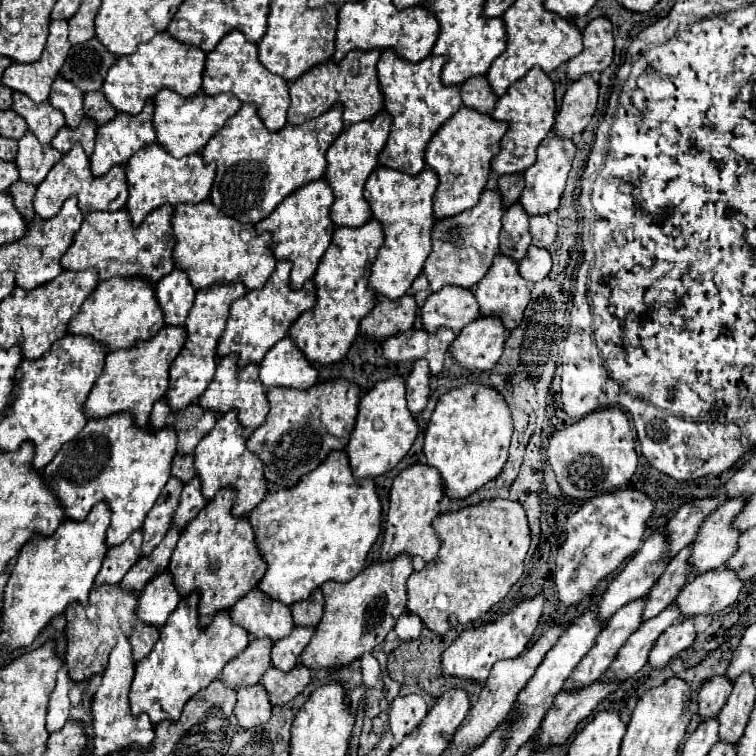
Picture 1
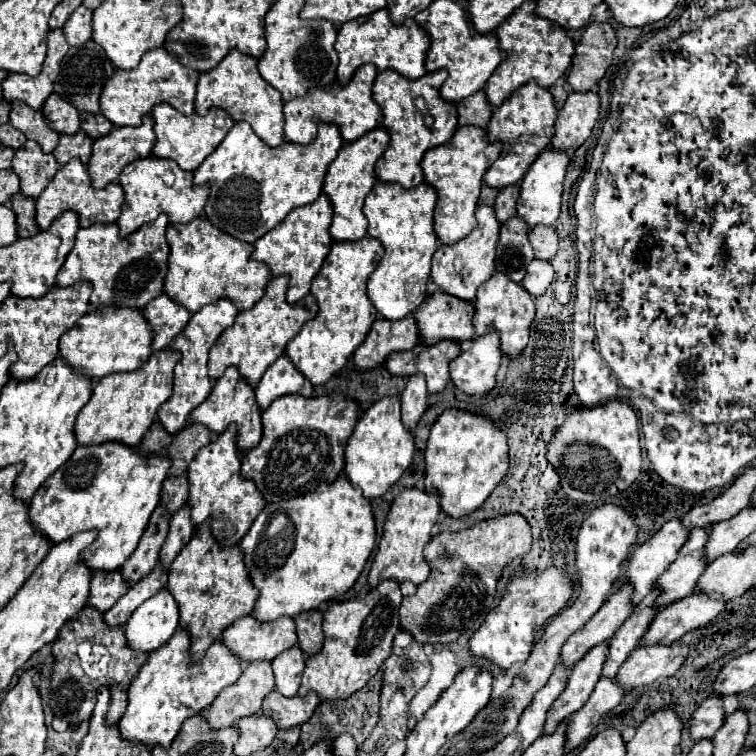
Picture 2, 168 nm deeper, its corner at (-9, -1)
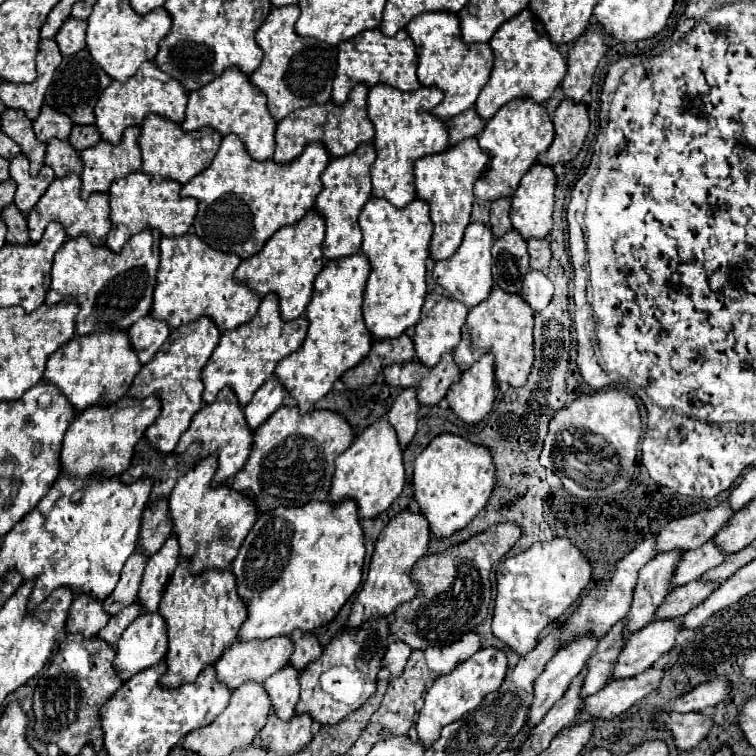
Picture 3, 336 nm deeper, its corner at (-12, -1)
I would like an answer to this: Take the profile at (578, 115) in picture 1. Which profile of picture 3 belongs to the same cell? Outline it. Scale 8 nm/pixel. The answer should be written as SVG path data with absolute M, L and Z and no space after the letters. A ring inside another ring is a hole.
M564 99L554 111L552 123L556 129L556 137L552 145L538 157L540 165L550 165L550 167L560 163L562 165L570 163L582 149L582 143L590 129L588 109L582 103Z

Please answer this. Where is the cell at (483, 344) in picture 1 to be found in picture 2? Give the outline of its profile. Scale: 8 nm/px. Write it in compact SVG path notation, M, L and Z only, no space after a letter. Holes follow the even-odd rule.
M489 331L489 333L481 335L481 337L477 337L473 341L471 349L461 351L461 355L451 361L451 379L461 391L465 391L469 395L485 395L487 391L491 391L495 387L495 375L499 371L499 365L501 365L499 333Z

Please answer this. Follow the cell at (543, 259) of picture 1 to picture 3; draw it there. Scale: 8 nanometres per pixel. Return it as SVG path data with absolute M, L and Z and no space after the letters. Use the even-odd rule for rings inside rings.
M528 271L522 285L522 299L532 307L532 311L542 311L548 307L554 293L552 281L542 271Z

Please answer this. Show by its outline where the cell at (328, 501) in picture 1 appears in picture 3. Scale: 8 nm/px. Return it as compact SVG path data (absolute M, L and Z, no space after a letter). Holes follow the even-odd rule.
M350 499L340 505L310 501L304 507L278 507L272 513L260 513L232 563L238 595L248 609L248 619L242 623L238 639L270 639L290 635L294 629L314 631L328 625L362 581L364 553L364 533L358 519L358 507Z

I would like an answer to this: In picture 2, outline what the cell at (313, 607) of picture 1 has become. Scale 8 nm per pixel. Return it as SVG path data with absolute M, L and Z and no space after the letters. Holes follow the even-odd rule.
M311 609L305 613L299 613L295 617L295 625L297 625L297 637L299 637L299 647L313 655L317 653L317 649L321 649L321 641L323 641L323 613L319 609Z

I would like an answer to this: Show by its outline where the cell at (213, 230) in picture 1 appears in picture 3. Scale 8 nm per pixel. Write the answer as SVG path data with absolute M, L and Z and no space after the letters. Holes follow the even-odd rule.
M194 233L184 237L162 237L160 239L160 267L156 275L154 301L150 315L154 319L166 321L170 329L192 323L198 317L208 317L214 321L220 333L232 331L248 323L258 311L260 297L256 297L248 287L234 281L234 269L240 265L240 257L228 257L208 249Z

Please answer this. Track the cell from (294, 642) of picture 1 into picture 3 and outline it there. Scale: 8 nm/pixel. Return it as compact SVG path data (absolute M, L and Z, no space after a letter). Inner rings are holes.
M284 667L268 681L264 681L264 689L272 701L272 711L278 719L290 721L294 715L294 707L300 695L300 683L298 683L298 671L292 667Z

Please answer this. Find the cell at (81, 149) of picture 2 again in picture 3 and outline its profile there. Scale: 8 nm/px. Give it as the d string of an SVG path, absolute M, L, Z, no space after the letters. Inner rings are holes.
M52 139L46 145L44 165L52 167L56 177L64 177L66 173L76 173L76 175L82 173L82 161L78 151L74 151L68 141L60 141L60 139Z

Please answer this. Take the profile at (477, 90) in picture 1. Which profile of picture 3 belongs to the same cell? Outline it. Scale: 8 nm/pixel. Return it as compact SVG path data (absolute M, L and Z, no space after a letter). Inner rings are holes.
M468 109L452 117L446 125L448 125L448 135L450 135L450 145L456 145L468 137L478 137L486 123L476 115L474 109Z

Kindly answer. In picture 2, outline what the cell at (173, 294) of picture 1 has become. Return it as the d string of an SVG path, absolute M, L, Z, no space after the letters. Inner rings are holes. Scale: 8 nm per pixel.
M163 293L149 301L149 305L145 305L145 317L149 317L149 321L153 321L153 329L157 329L157 341L153 341L153 351L159 351L167 347L181 333L181 329L185 329L191 313Z

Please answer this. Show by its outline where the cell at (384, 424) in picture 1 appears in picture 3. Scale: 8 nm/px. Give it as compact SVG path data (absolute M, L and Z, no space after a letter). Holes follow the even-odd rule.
M384 419L370 425L366 431L362 431L354 443L336 457L336 471L332 477L332 485L328 491L328 501L332 505L352 499L358 505L358 517L360 519L374 519L376 515L384 513L392 501L402 493L404 487L404 463L402 463L402 449L398 445L396 431L392 425Z

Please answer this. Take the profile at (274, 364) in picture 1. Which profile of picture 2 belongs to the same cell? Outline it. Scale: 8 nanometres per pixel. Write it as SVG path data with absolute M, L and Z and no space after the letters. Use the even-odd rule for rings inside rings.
M281 355L267 371L265 377L261 377L261 383L257 383L255 395L261 409L267 409L273 399L299 393L305 385L305 375L299 373L299 369L293 365L293 361L287 355Z

